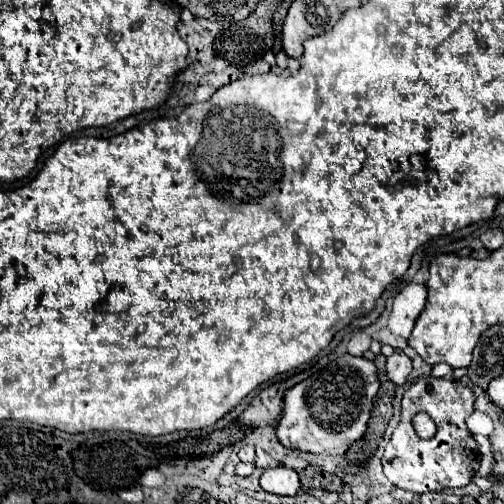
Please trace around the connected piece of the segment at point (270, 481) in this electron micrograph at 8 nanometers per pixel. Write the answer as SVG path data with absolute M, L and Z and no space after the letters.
M283 464L265 470L265 474L259 480L261 488L279 496L295 496L301 488L299 484L299 476L293 468L287 468Z

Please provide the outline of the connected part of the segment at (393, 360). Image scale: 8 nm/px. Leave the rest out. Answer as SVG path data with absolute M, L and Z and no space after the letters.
M395 350L393 356L387 358L387 374L389 374L389 378L397 386L401 386L401 384L405 384L409 372L411 372L411 358L403 350Z

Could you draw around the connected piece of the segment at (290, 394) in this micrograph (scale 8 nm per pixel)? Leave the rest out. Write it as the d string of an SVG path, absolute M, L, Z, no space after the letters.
M343 354L285 392L285 412L277 426L277 438L283 446L295 450L343 454L351 442L363 436L377 390L379 378L375 364L365 358Z

